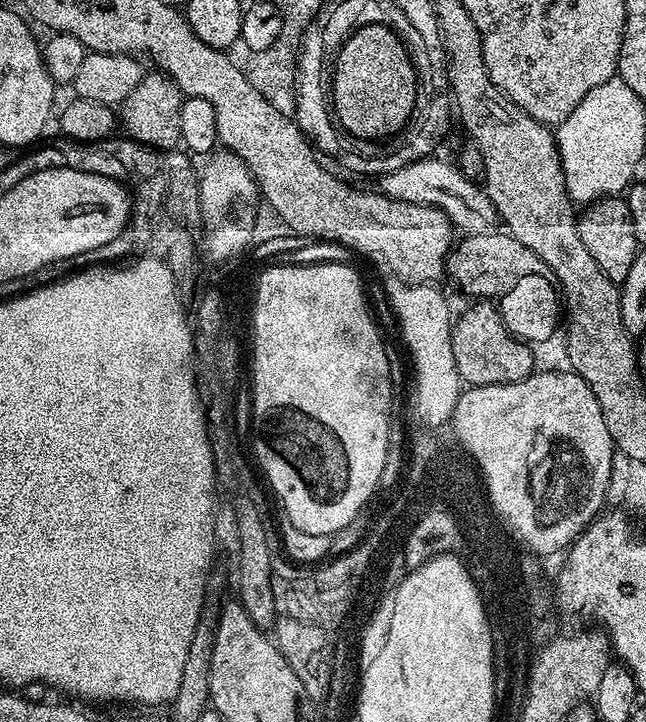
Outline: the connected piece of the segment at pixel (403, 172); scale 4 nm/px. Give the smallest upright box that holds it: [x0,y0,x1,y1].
[374,158,498,234]

